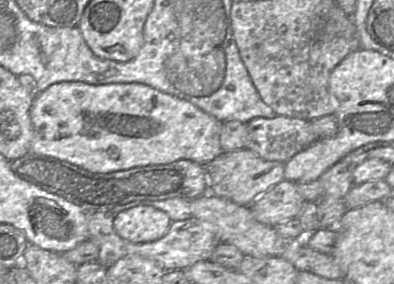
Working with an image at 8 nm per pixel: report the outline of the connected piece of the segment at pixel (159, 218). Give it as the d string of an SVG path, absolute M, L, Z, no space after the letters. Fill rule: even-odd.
M135 206L114 216L113 227L122 239L143 244L163 237L171 222L169 216L161 210Z

